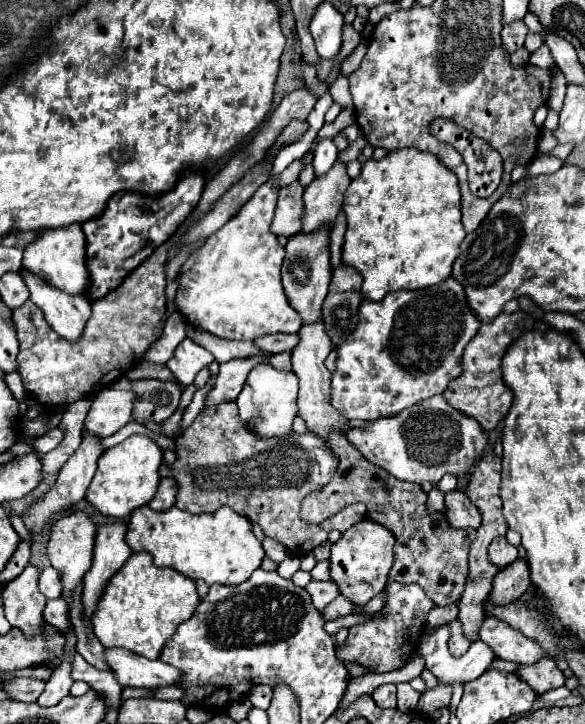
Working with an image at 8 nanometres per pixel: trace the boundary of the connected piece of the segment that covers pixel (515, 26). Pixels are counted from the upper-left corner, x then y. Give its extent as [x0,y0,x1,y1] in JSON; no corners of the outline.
[501,20,527,54]

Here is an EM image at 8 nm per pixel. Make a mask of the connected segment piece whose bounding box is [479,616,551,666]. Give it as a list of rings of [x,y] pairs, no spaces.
[[[485,616],[483,626],[479,628],[479,638],[489,644],[495,652],[497,658],[501,660],[513,660],[517,664],[537,664],[539,660],[551,658],[539,642],[533,638],[527,638],[523,632],[507,626],[507,622],[495,618],[495,616]]]

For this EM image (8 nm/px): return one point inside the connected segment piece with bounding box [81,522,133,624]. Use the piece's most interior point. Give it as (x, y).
(111, 551)

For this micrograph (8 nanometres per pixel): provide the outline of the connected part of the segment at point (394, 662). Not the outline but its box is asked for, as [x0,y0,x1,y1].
[337,582,435,672]

